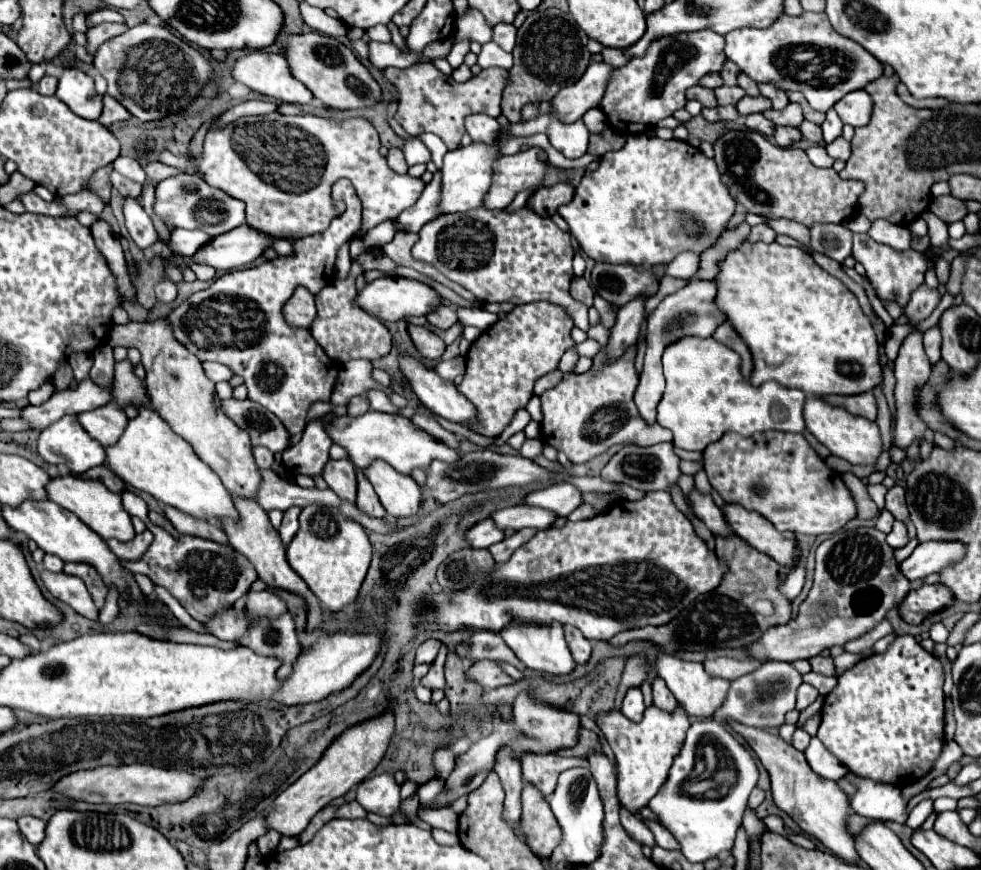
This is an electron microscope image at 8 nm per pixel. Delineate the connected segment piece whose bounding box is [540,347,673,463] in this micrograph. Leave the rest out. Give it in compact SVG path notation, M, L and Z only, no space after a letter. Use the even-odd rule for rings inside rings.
M630 347L626 357L618 359L616 363L604 365L602 363L604 353L598 353L594 357L594 365L590 371L582 375L574 373L564 373L562 381L542 393L542 411L544 411L544 421L542 421L542 439L550 443L554 449L560 449L566 453L566 457L572 463L584 463L608 447L616 443L638 443L638 445L654 445L654 443L672 442L672 432L658 423L648 425L636 405L634 405L634 391L638 387L638 373L634 369L634 359L636 359L636 347ZM592 415L612 415L612 431L608 433L606 439L602 441L592 441L584 437L586 423L592 419Z

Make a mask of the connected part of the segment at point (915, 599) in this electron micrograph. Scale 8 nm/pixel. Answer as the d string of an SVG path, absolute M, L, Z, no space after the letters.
M922 585L920 589L912 589L902 603L898 605L900 617L910 625L920 625L930 613L942 611L950 607L954 599L948 595L948 587L938 585Z

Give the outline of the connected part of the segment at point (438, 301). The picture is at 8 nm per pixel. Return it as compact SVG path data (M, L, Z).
M380 277L366 285L364 291L358 293L358 305L368 311L370 315L378 317L380 321L400 321L406 317L420 317L436 311L442 305L442 297L426 283L406 279L406 277Z

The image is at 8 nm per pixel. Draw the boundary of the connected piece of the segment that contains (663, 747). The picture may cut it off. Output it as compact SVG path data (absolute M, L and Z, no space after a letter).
M654 705L646 709L644 719L640 723L630 723L621 711L608 711L596 719L600 731L606 735L618 767L618 799L624 809L630 813L638 813L648 801L660 793L668 779L668 771L674 763L674 757L680 753L686 729L690 727L686 711L678 707L674 715L666 715L666 711L658 711Z

